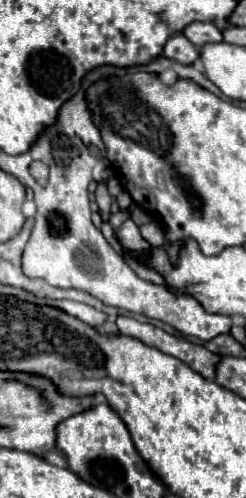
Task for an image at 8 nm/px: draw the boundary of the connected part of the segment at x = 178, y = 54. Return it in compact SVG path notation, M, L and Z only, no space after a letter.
M172 36L166 42L166 46L162 50L162 56L188 66L188 64L194 64L200 54L198 54L198 48L186 36Z

